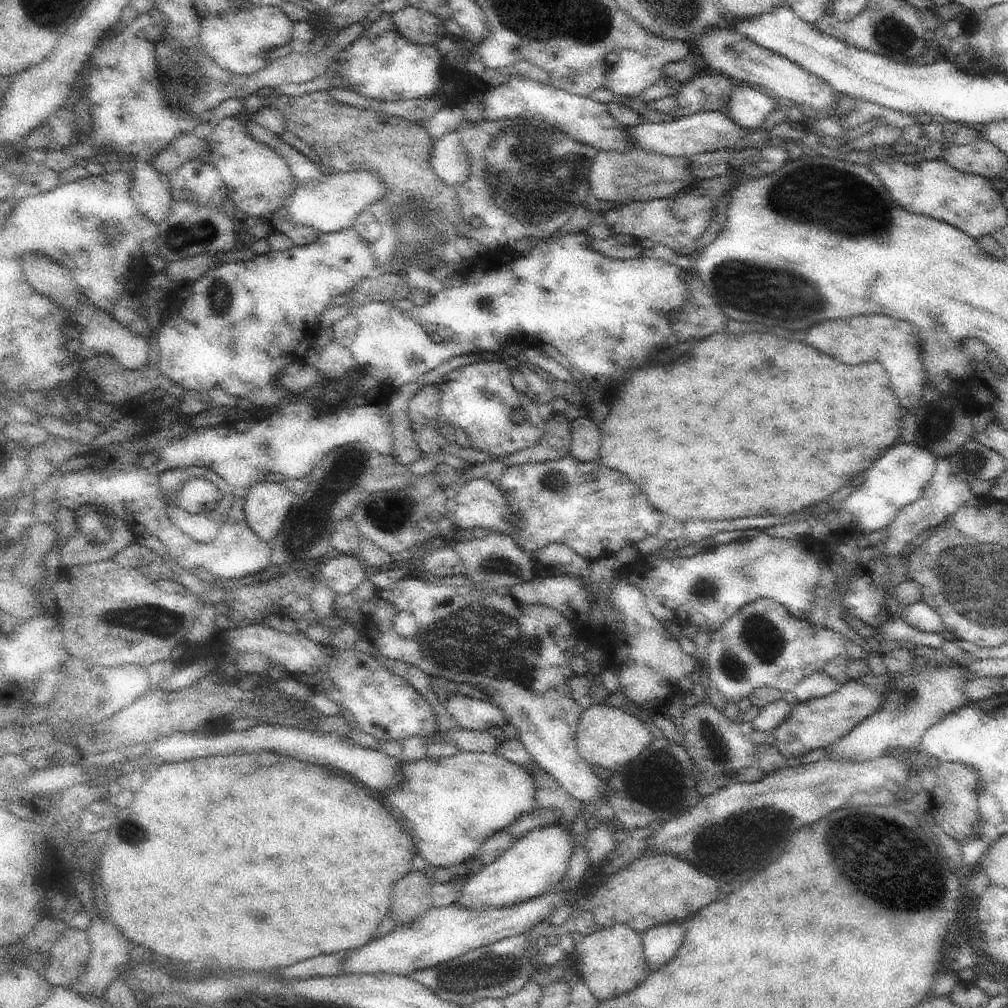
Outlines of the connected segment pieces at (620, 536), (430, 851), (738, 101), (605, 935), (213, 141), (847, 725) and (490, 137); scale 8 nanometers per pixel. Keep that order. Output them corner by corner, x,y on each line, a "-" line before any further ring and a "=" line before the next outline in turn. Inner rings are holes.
571,453
545,463
526,463
510,466
500,479
506,491
511,509
523,523
522,530
515,537
516,542
529,554
539,551
547,544
562,543
583,556
588,563
604,557
614,556
625,546
634,546
648,536
659,534
667,515
652,506
650,499
628,480
628,476
608,468
600,458
582,462
=
459,750
454,756
401,763
403,782
386,798
414,824
418,854
436,867
466,865
492,835
537,808
534,775
496,753
=
748,84
735,85
729,100
729,114
741,127
758,130
772,110
782,107
778,100
=
620,923
598,928
593,934
578,938
573,955
578,960
578,974
599,1001
632,992
649,975
643,935
=
236,115
220,121
207,141
212,160
228,190
227,196
240,214
270,222
276,211
289,206
296,190
296,179
288,161
272,145
259,141
=
888,675
872,687
864,686
858,680
851,680
832,694
796,703
788,718
772,732
776,738
775,746
779,754
786,758
796,755
804,756
816,748
825,749
840,742
840,739
856,728
856,725
880,708
884,700
883,692
886,691
886,682
891,682
892,677
=
506,117
495,121
485,119
477,122
465,119
454,131
464,143
472,169
470,178
457,188
465,221
465,226
459,232
480,242
484,251
498,250
502,254
502,249
508,249
526,235
542,241
548,240
574,216
576,207
589,195
587,178
596,155
595,148
578,143
546,121
528,117
-
471,218
478,218
480,227
466,226

